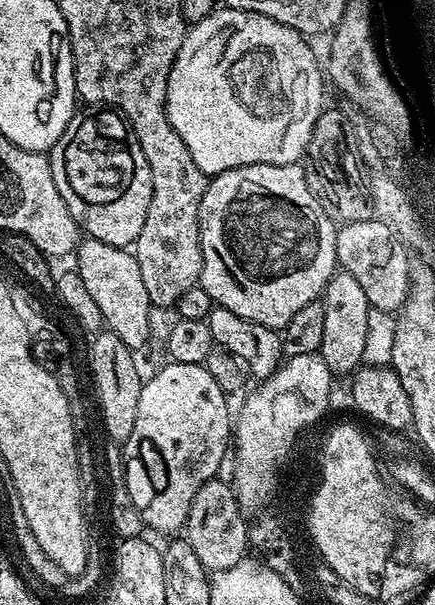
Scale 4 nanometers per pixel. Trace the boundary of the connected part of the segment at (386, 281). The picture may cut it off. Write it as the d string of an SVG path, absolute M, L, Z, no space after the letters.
M345 223L336 232L337 264L343 271L350 273L358 285L362 285L371 310L396 313L407 301L412 271L404 270L397 252L394 253L397 245L387 228L380 223Z

